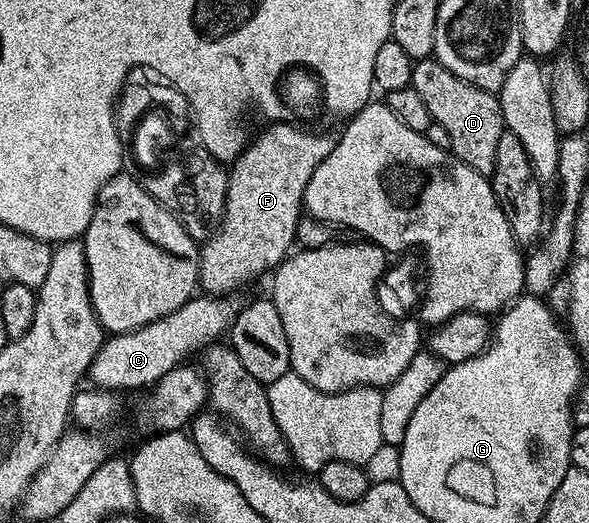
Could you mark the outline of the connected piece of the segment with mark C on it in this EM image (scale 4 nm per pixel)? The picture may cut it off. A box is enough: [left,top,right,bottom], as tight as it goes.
[89,296,241,392]

